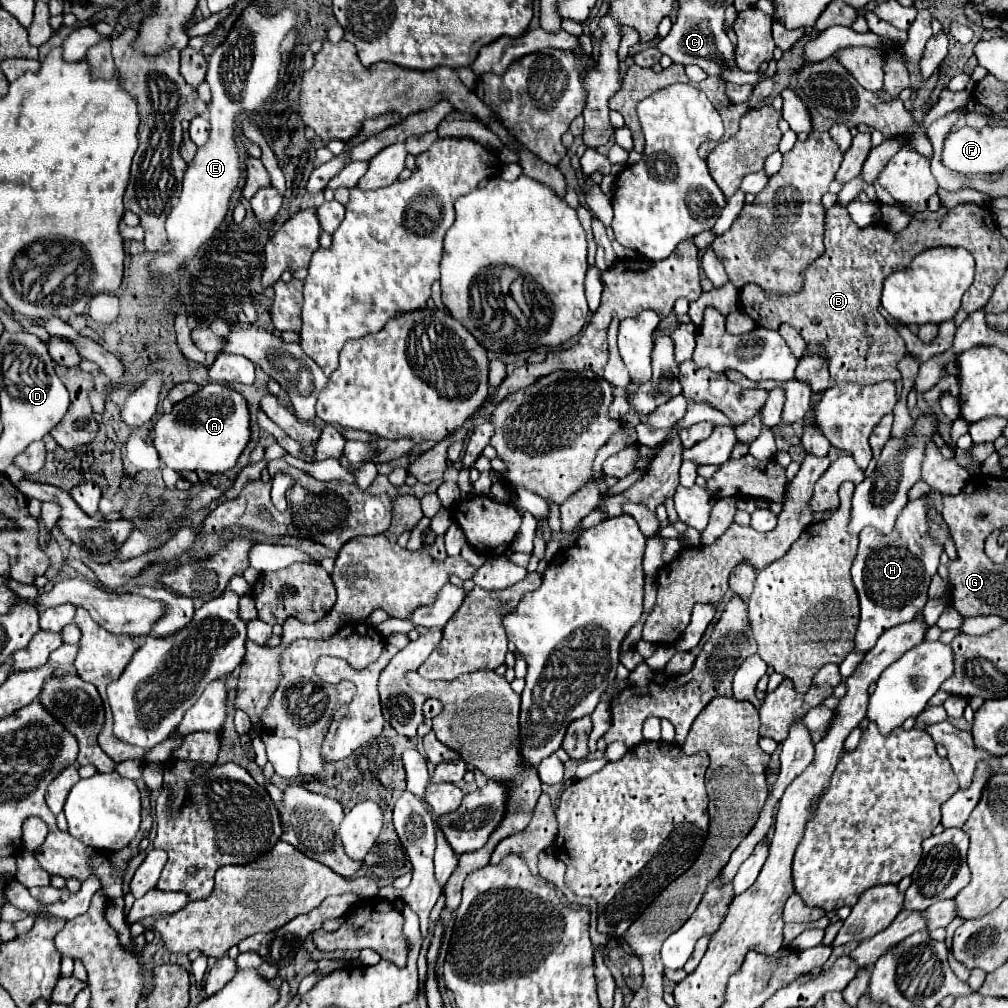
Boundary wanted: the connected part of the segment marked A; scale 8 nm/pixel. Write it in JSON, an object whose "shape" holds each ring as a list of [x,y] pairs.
{"shape":[[[207,384],[193,396],[177,402],[171,412],[161,414],[151,432],[153,448],[171,470],[221,474],[235,466],[249,442],[249,410],[243,396],[235,390],[223,384]]]}

